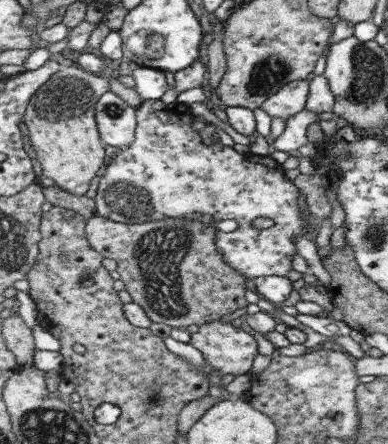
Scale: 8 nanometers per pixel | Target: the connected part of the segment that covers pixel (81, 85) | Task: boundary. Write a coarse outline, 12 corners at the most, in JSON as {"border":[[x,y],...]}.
{"border":[[60,66],[23,121],[42,176],[82,196],[110,151],[106,79]]}

